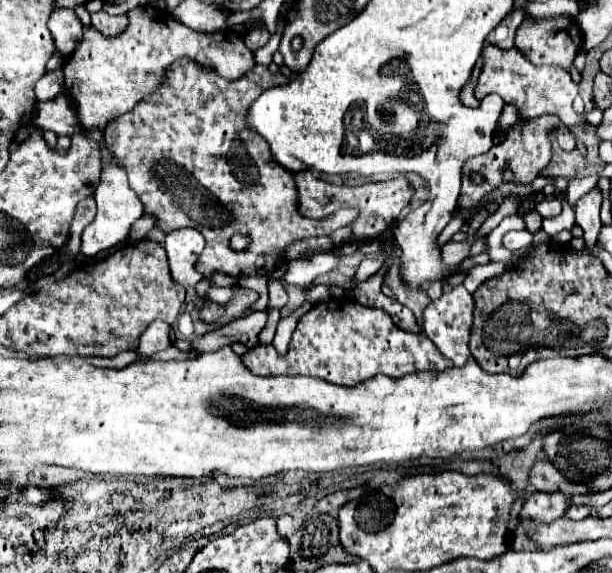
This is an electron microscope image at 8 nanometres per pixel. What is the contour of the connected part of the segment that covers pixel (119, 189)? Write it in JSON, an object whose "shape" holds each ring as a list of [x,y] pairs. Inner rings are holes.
{"shape":[[[108,163],[102,169],[102,179],[100,179],[100,185],[96,187],[94,199],[98,203],[98,215],[96,215],[94,223],[90,223],[84,229],[84,233],[82,233],[82,245],[80,245],[80,253],[86,255],[86,257],[94,257],[100,251],[112,249],[118,243],[122,243],[128,237],[128,231],[130,231],[132,223],[136,219],[140,219],[142,213],[144,213],[144,207],[138,201],[136,193],[128,187],[126,171],[120,165],[116,165],[116,163]]]}

